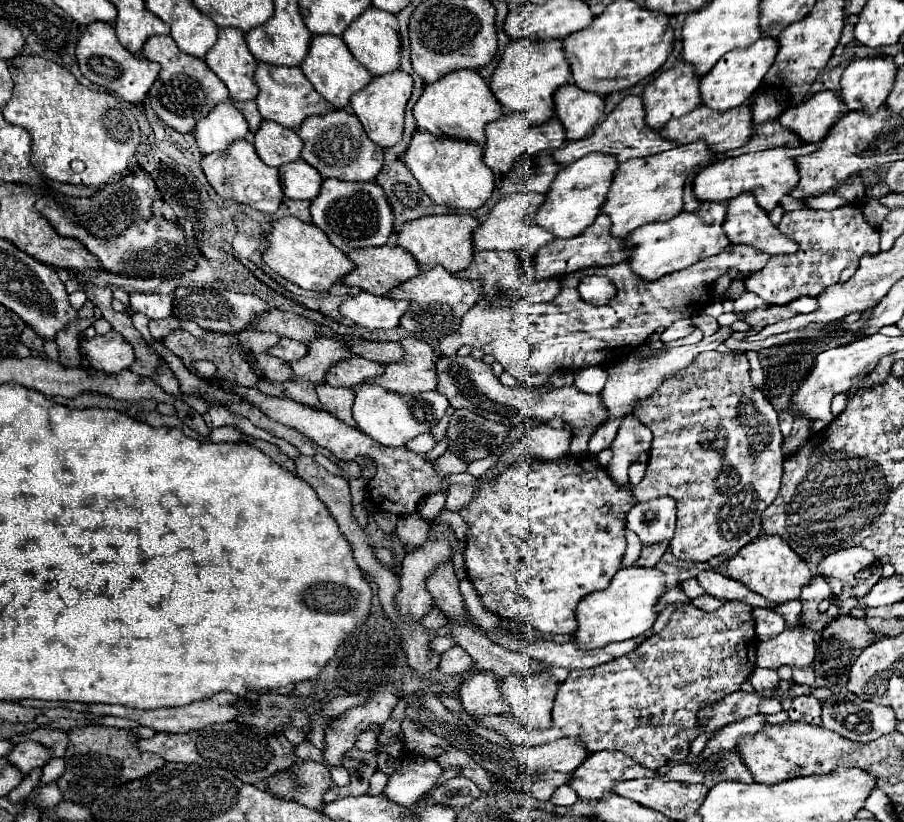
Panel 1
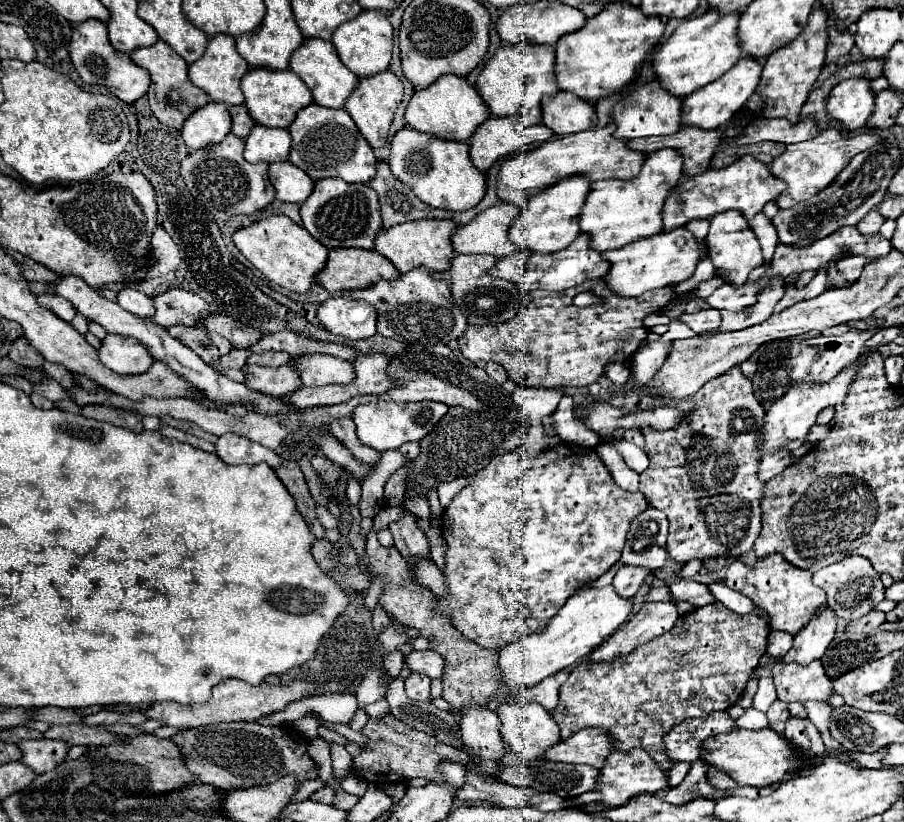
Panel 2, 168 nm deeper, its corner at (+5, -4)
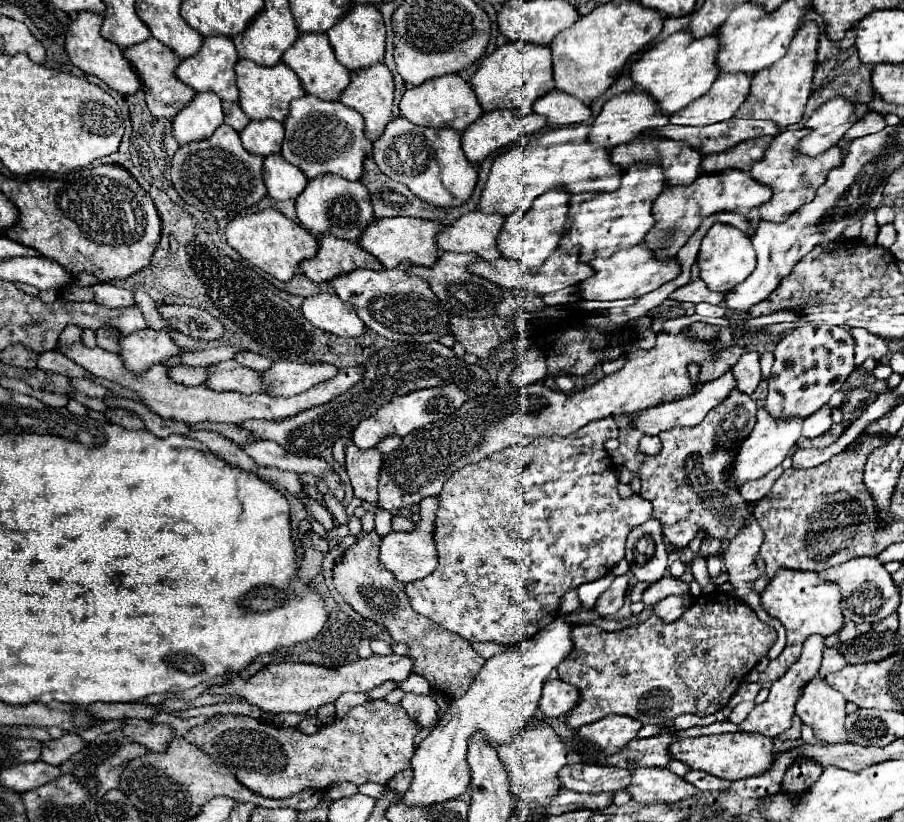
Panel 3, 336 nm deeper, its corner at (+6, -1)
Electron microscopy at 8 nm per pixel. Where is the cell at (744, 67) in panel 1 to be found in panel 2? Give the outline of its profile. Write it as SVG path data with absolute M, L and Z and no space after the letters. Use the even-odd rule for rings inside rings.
M742 57L730 71L726 71L714 83L708 83L708 87L700 87L698 91L682 99L682 125L696 125L702 129L724 127L734 117L734 113L742 109L742 105L750 99L760 81L760 73L762 65L758 59Z

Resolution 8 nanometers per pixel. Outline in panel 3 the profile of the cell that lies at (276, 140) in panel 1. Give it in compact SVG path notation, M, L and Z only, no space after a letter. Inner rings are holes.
M251 120L245 130L239 132L243 148L251 154L269 156L281 152L283 124L277 120Z

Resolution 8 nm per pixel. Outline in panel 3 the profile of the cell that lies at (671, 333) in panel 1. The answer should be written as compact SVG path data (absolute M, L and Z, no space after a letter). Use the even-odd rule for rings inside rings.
M721 302L719 306L713 306L713 304L697 304L695 306L695 312L699 314L699 316L723 316L723 314L727 314L729 310L725 308L725 302Z

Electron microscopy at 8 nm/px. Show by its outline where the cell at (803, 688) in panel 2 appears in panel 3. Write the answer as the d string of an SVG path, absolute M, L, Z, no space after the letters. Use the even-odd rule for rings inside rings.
M815 676L801 692L797 702L797 716L813 728L815 738L821 744L845 744L851 742L845 730L845 698L827 686L821 676Z

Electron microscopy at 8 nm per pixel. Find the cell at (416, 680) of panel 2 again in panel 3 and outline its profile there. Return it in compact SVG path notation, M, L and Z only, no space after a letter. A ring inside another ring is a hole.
M405 694L401 700L401 706L405 712L421 726L421 728L431 728L437 722L439 716L439 706L431 696L417 696L417 694Z

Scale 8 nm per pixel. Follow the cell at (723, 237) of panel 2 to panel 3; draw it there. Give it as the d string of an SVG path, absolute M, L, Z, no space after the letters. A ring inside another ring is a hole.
M719 222L713 224L701 240L701 248L699 248L699 254L697 254L697 266L699 266L699 278L707 284L709 290L723 292L723 294L733 290L755 268L751 238L745 232L737 230L735 226L719 224Z

